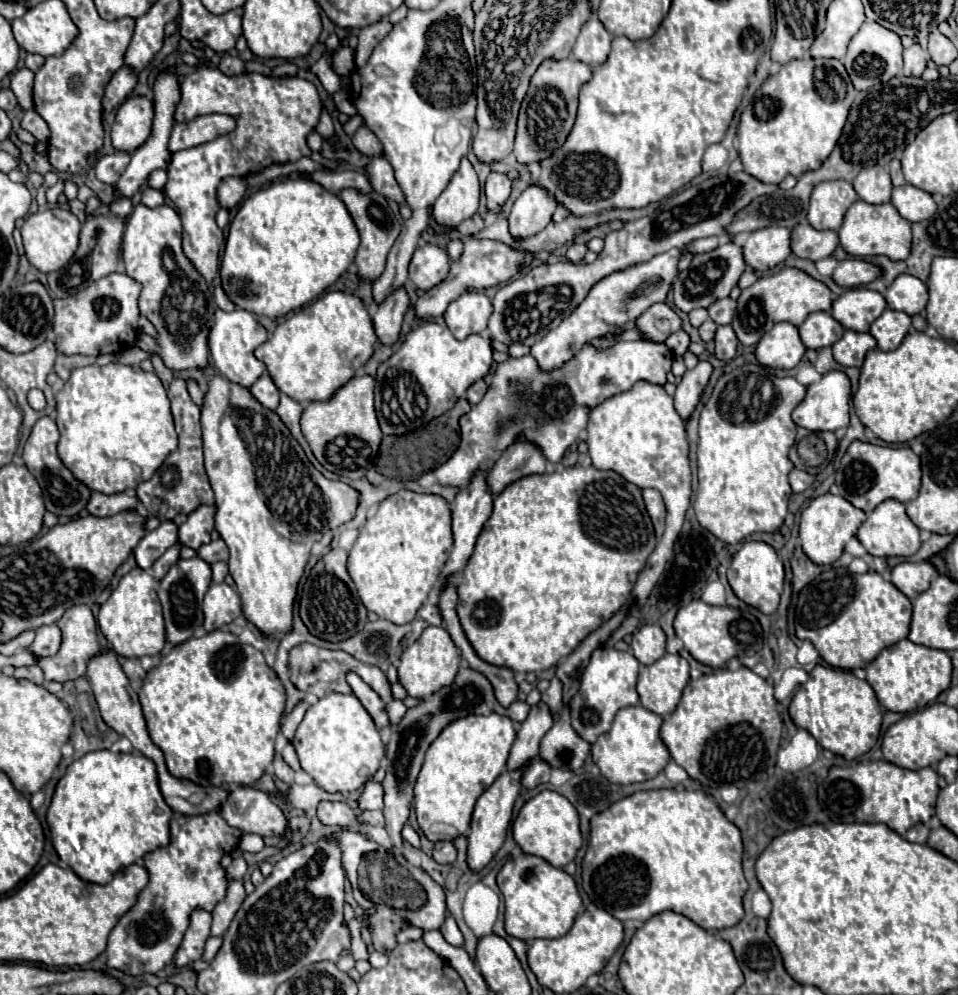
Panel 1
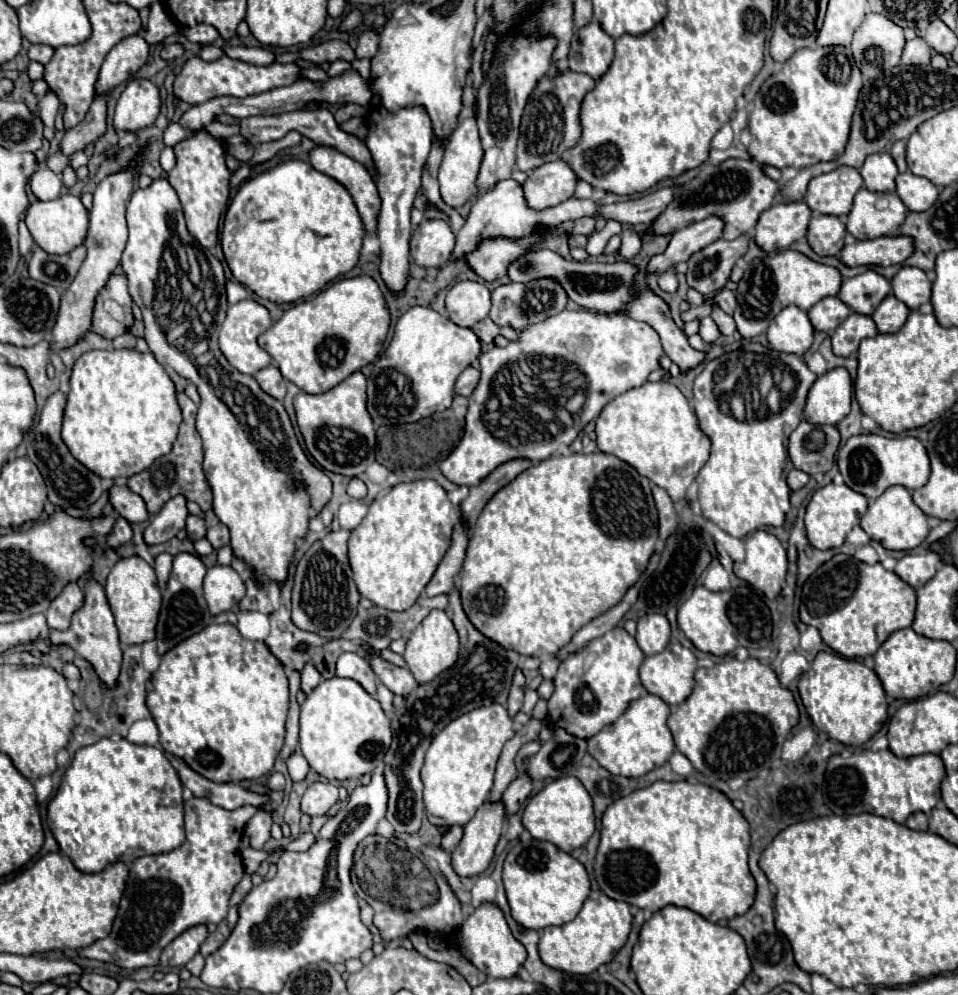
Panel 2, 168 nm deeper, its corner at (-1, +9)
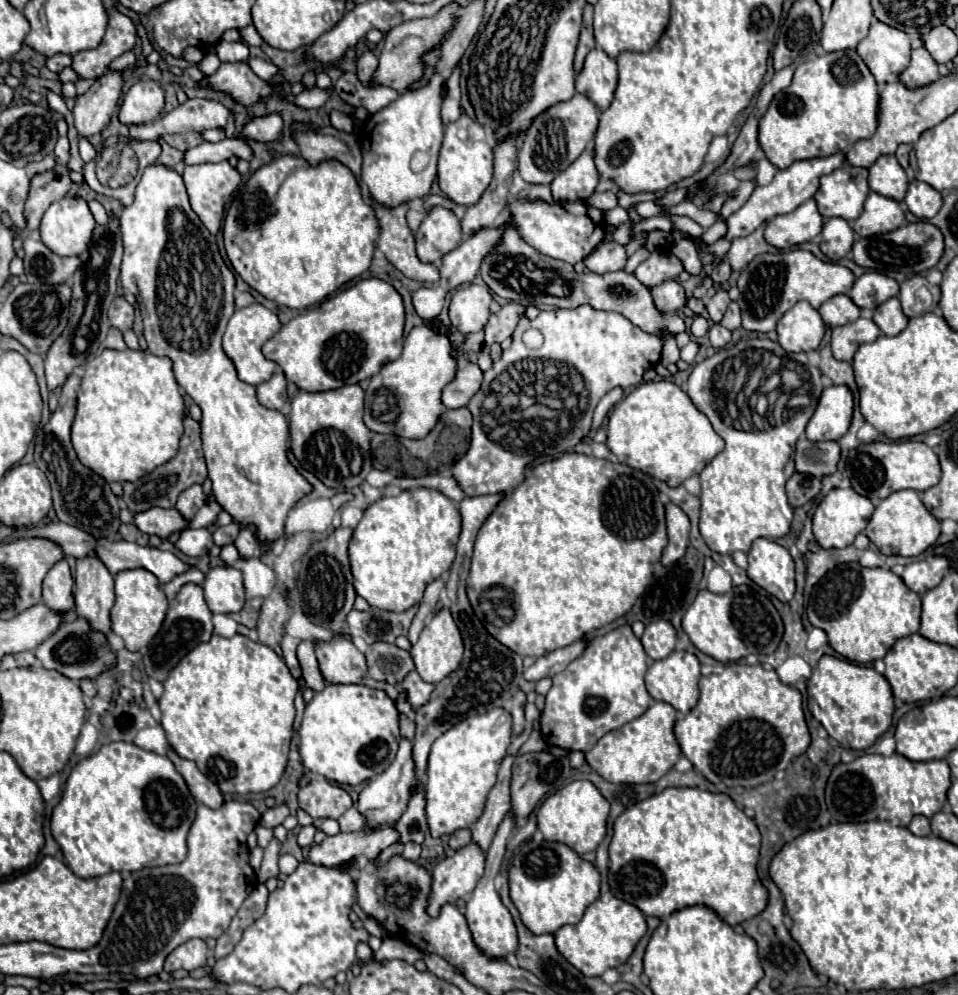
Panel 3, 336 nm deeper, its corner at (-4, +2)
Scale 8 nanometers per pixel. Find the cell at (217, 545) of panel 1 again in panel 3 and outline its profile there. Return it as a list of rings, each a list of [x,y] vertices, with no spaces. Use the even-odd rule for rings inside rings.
[[[232,522],[232,524],[228,524],[228,526],[218,526],[218,528],[214,530],[214,542],[216,542],[218,546],[232,544],[232,542],[236,540],[238,532],[240,532],[240,524],[238,524],[238,522]]]

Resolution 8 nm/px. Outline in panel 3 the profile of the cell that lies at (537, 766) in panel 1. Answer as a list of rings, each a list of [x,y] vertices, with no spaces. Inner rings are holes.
[[[508,814],[506,820],[500,824],[494,840],[492,840],[492,846],[488,848],[486,852],[486,868],[484,868],[484,876],[480,878],[476,890],[470,894],[470,898],[466,900],[466,922],[468,922],[468,928],[476,940],[476,944],[480,946],[480,950],[484,954],[488,954],[490,958],[506,958],[506,954],[510,952],[516,952],[516,946],[518,946],[518,938],[516,938],[516,926],[514,926],[514,920],[508,912],[508,908],[502,904],[496,888],[494,888],[494,878],[500,870],[500,864],[502,864],[502,856],[504,856],[504,850],[506,850],[506,840],[510,838],[510,834],[514,832],[514,818]]]

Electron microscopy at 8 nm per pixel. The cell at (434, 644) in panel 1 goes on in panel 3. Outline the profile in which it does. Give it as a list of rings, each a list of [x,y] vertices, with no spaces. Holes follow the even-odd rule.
[[[442,608],[438,614],[434,614],[434,616],[430,618],[430,622],[428,622],[428,624],[424,626],[424,630],[420,632],[418,642],[416,642],[416,644],[412,646],[412,650],[410,650],[418,674],[420,674],[426,682],[432,682],[432,684],[444,680],[450,672],[454,672],[454,670],[460,666],[462,652],[464,652],[462,634],[460,634],[456,622],[452,620],[452,614],[448,612],[448,608]]]

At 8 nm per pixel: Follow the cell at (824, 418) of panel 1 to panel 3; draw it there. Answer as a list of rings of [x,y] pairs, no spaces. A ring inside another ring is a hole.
[[[848,386],[824,388],[820,402],[806,426],[806,438],[812,442],[840,440],[850,426],[854,396]]]

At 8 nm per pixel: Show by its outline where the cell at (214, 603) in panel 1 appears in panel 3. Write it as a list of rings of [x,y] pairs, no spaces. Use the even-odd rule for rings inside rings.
[[[234,566],[212,568],[204,580],[204,598],[214,614],[240,612],[244,606],[242,572]]]

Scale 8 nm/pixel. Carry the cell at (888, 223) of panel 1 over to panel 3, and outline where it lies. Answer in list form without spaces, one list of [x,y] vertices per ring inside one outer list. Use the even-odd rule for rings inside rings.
[[[870,192],[864,202],[864,212],[852,222],[852,228],[858,236],[874,236],[892,232],[904,224],[906,218],[896,200]]]

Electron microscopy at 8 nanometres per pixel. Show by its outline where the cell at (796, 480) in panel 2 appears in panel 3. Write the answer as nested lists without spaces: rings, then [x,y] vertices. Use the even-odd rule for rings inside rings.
[[[794,472],[792,478],[786,482],[786,494],[788,494],[790,506],[792,506],[792,508],[804,506],[806,502],[810,502],[812,498],[818,496],[820,488],[822,488],[820,478],[810,476],[810,474]]]

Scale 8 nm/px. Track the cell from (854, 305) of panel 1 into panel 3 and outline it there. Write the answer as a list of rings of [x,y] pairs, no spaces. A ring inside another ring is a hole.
[[[864,272],[848,292],[848,296],[854,300],[858,308],[874,310],[882,302],[886,302],[892,296],[898,296],[900,284],[880,272]]]

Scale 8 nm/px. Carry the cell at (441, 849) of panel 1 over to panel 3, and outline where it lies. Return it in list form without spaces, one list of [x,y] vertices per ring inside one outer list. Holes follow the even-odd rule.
[[[462,828],[462,830],[456,830],[452,836],[450,836],[450,848],[458,850],[458,848],[464,848],[472,842],[470,838],[470,830],[468,828]]]

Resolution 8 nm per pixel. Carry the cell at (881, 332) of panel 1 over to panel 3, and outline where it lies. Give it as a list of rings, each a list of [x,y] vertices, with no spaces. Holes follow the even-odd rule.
[[[888,298],[880,306],[876,306],[872,310],[872,320],[880,328],[880,332],[886,334],[886,336],[900,334],[906,328],[906,324],[908,324],[908,318],[904,316],[904,312],[900,308],[900,300],[898,298]]]

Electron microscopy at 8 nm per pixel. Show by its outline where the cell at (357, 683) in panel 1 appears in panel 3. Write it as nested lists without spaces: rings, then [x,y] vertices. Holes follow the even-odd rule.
[[[336,634],[328,642],[316,642],[316,658],[326,682],[360,684],[366,676],[364,654],[354,646],[348,634]]]

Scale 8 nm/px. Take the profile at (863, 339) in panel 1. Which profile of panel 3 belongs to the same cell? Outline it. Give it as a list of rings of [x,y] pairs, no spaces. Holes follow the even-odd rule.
[[[860,316],[852,324],[832,328],[832,354],[836,360],[852,362],[852,356],[860,344],[874,342],[880,336],[880,328],[870,320]]]

